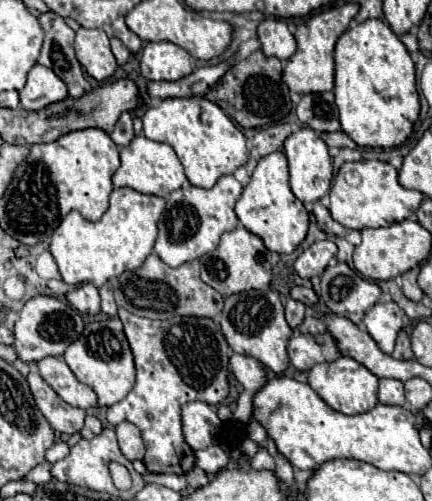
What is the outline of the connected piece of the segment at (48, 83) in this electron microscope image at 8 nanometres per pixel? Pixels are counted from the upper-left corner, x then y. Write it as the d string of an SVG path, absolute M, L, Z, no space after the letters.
M36 64L28 72L28 82L20 90L20 104L24 110L42 110L68 96L66 84L46 66Z

